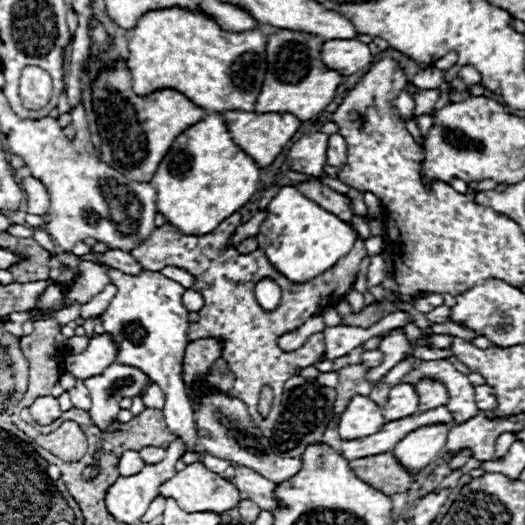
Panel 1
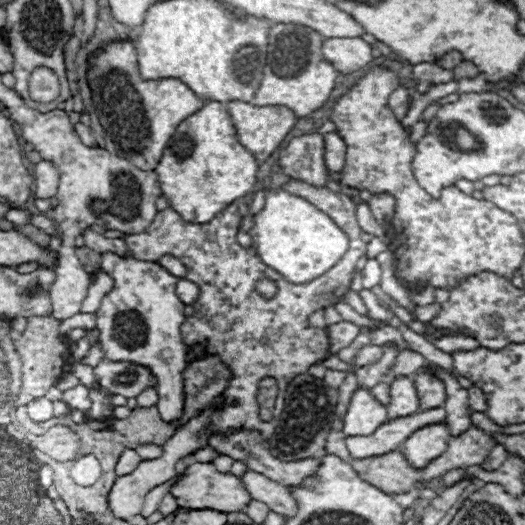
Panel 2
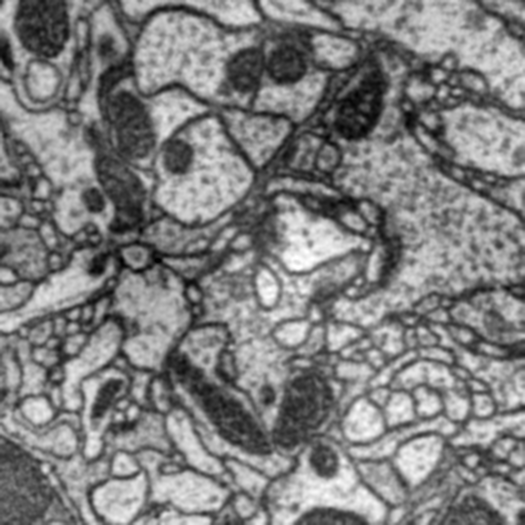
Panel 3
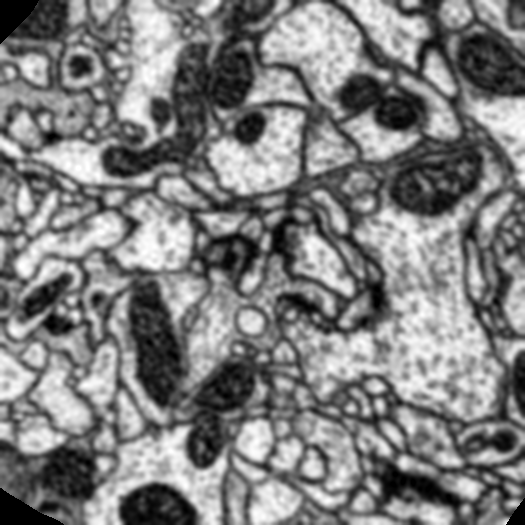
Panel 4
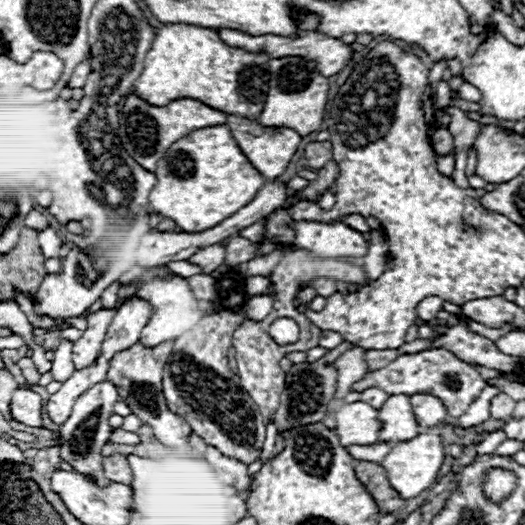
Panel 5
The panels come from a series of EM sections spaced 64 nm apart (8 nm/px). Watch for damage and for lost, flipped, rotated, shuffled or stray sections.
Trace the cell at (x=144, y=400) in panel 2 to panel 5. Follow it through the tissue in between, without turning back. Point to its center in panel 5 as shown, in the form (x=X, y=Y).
(x=198, y=381)

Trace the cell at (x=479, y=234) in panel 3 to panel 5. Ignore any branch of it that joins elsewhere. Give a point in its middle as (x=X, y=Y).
(x=443, y=242)

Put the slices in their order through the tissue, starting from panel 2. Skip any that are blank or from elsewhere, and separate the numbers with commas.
2, 1, 3, 4, 5

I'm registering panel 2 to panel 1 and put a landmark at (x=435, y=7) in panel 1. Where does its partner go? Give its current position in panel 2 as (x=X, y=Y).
(x=435, y=8)

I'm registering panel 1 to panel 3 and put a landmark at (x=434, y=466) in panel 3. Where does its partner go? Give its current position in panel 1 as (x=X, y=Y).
(x=433, y=460)

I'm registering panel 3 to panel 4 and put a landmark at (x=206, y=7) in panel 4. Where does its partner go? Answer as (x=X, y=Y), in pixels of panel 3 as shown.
(x=73, y=84)

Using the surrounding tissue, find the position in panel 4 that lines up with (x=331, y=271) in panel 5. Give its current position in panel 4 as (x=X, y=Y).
(x=314, y=292)

